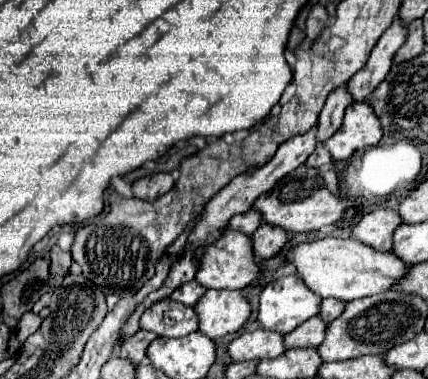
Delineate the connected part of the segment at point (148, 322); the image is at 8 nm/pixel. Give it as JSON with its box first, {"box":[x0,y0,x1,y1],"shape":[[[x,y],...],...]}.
{"box":[141,298,199,338],"shape":[[[171,298],[149,306],[141,316],[141,328],[167,338],[181,338],[199,330],[199,316],[193,308]]]}

